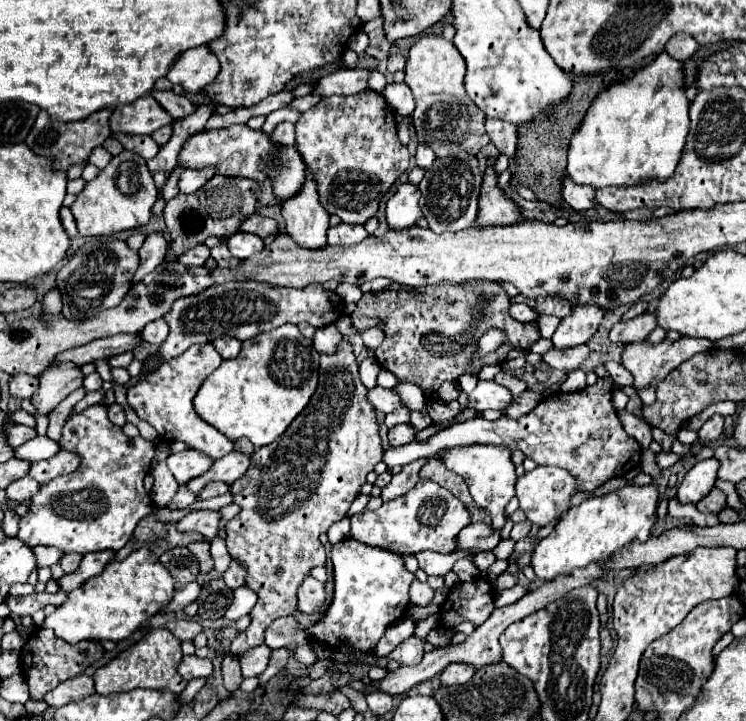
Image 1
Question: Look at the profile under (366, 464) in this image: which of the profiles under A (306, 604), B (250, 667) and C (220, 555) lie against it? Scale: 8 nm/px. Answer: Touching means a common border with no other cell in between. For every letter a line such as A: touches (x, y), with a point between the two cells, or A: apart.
A: touches (297, 591)
B: touches (250, 648)
C: touches (227, 550)

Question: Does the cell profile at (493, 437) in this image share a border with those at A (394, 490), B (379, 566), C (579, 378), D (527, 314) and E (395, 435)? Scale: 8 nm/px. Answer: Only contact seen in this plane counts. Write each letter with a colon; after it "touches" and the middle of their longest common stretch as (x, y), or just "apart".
A: touches (413, 461)
B: apart
C: touches (571, 392)
D: apart
E: touches (402, 444)

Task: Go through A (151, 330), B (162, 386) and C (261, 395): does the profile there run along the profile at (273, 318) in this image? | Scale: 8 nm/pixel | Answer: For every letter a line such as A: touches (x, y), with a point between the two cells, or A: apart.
A: touches (168, 331)
B: touches (176, 357)
C: touches (270, 330)

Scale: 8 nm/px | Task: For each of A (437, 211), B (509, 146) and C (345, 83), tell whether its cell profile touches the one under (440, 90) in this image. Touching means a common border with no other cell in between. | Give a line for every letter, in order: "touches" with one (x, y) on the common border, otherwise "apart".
A: touches (457, 154)
B: touches (485, 130)
C: apart

